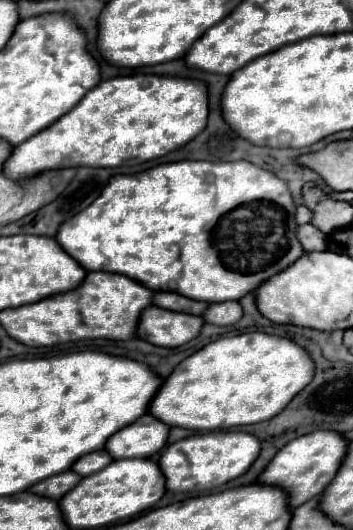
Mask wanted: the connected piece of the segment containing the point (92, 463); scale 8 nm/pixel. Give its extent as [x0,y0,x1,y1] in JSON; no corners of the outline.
[71,450,113,476]

